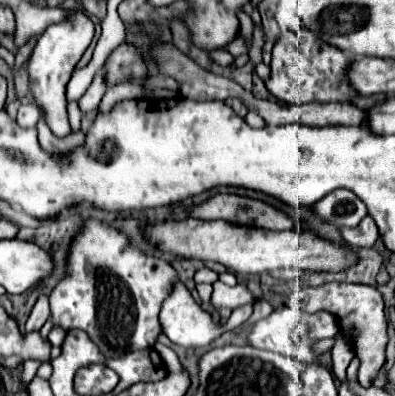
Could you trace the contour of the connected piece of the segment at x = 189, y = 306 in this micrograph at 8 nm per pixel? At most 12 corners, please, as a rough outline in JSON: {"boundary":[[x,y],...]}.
{"boundary":[[184,284],[164,300],[162,332],[182,348],[204,348],[222,326]]}

